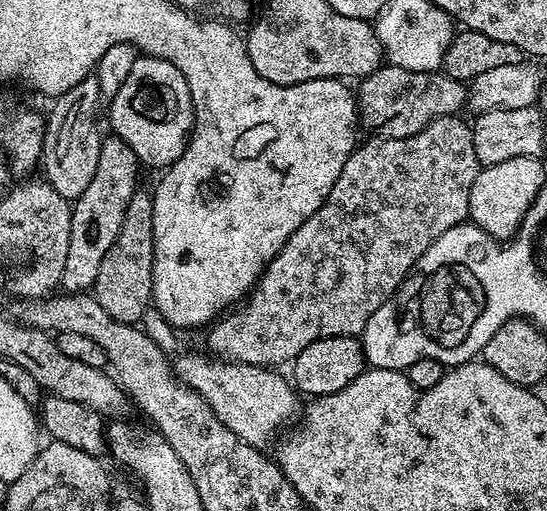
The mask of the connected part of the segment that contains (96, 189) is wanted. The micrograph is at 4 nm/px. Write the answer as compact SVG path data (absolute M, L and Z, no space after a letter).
M115 137L103 140L98 169L86 191L74 201L70 221L70 249L66 249L66 265L62 265L60 278L60 287L65 292L88 293L95 288L98 265L102 265L102 257L106 257L110 245L114 245L122 229L122 217L126 217L126 205L130 205L138 190L136 174L139 171L142 171L142 164L126 141Z

